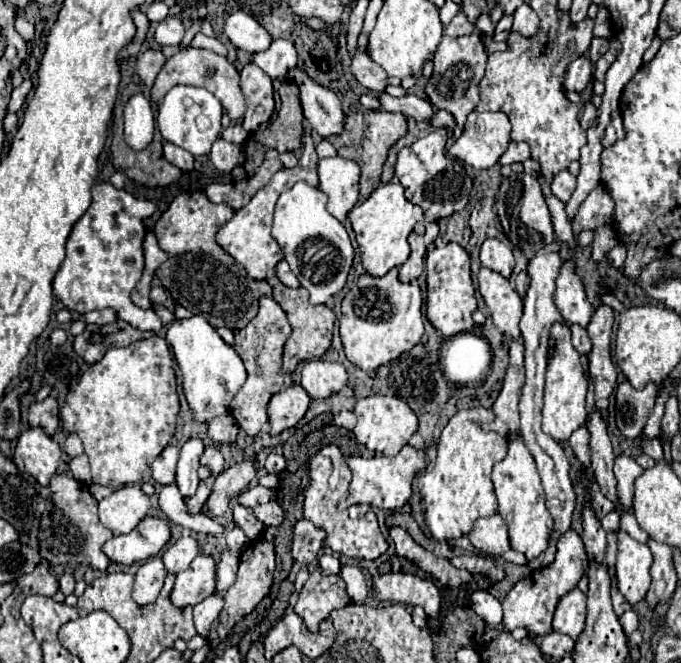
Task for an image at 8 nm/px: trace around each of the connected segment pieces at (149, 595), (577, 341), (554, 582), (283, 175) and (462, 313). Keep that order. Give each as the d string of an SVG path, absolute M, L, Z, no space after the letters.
M159 555L147 559L135 575L135 585L133 585L135 603L139 603L139 605L155 603L155 599L163 587L165 575L167 575L167 571L165 571Z
M571 325L571 333L573 333L573 347L577 349L579 355L589 355L591 351L591 339L587 337L587 331L583 327Z
M569 529L565 535L561 535L557 543L557 555L555 561L539 571L533 571L529 577L521 579L503 599L503 629L513 631L515 627L527 627L531 635L545 635L551 631L551 615L557 605L557 601L569 593L573 587L577 587L577 581L583 575L583 561L585 561L585 545L577 531Z
M310 135L303 136L303 148L302 156L298 161L295 169L281 169L277 171L271 181L259 189L255 193L255 197L243 207L239 209L231 221L227 221L219 233L217 233L217 243L237 261L245 267L245 271L249 273L251 279L269 279L275 275L275 265L283 259L283 253L277 245L277 241L271 237L271 221L273 221L273 207L275 207L275 201L277 197L289 189L291 185L295 185L297 181L307 181L309 185L317 187L317 153L315 153L315 145Z
M447 243L441 247L431 247L427 251L427 319L443 335L451 337L461 331L473 329L473 311L477 309L475 289L471 281L469 255L457 243Z

